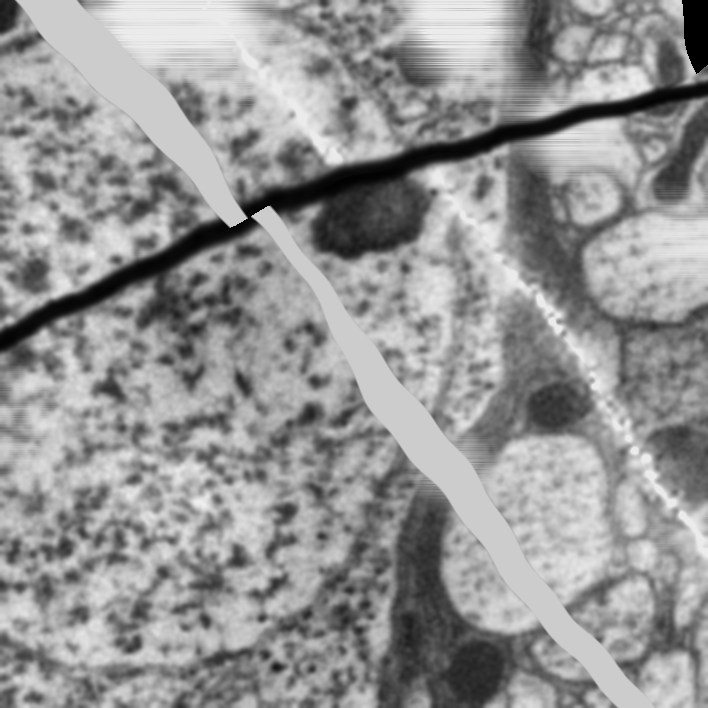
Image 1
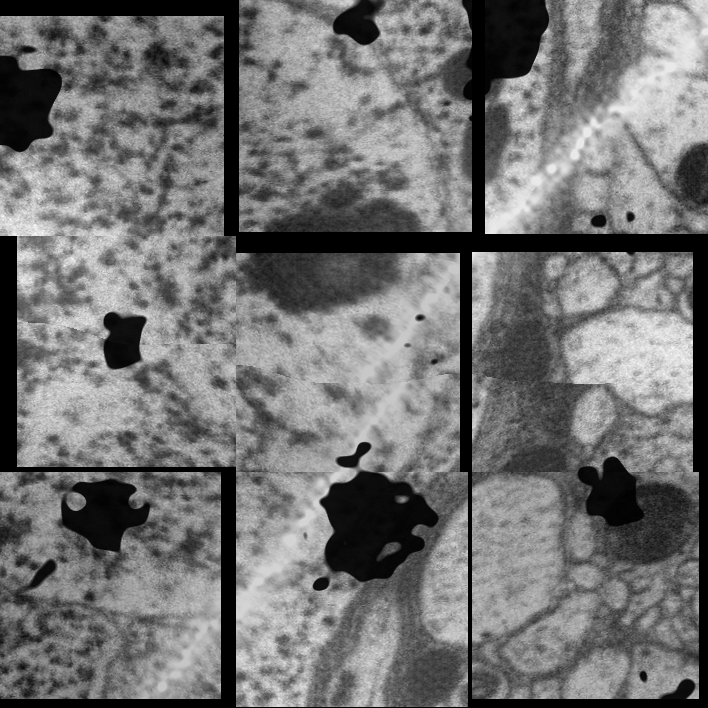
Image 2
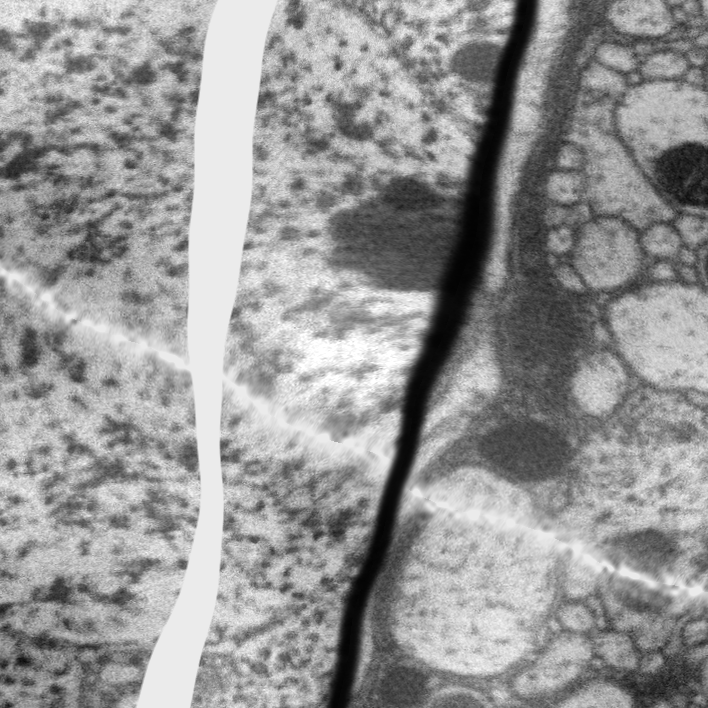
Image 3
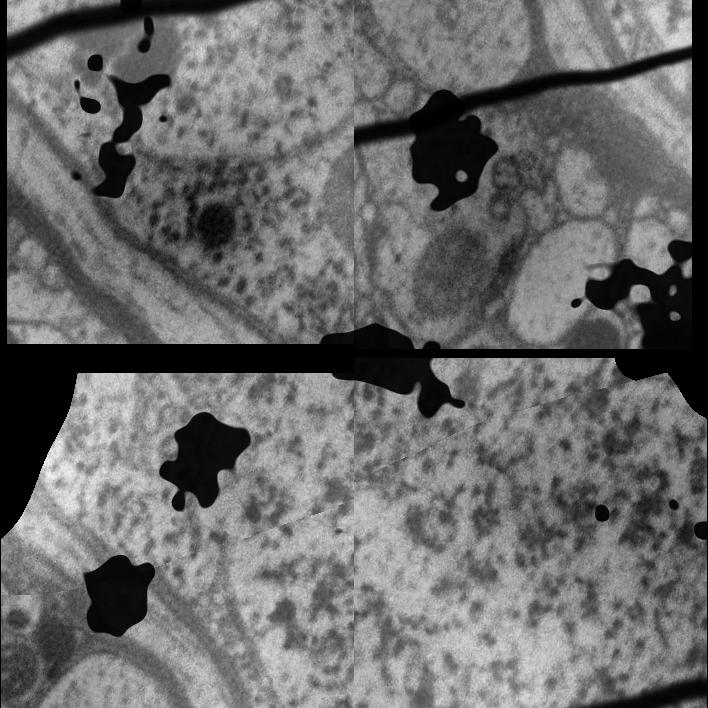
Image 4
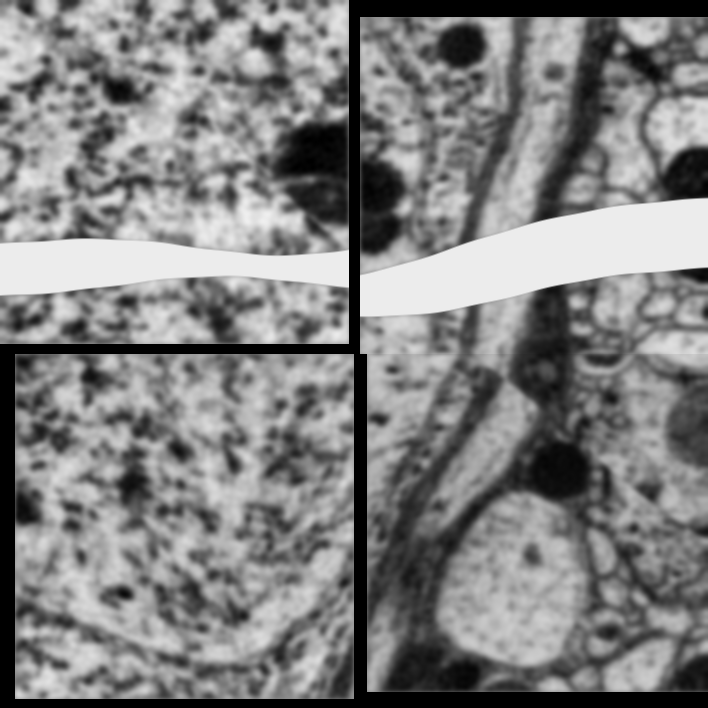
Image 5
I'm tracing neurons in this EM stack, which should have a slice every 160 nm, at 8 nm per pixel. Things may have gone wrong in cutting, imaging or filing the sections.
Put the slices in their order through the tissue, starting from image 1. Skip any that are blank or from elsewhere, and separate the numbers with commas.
1, 2, 3, 4, 5

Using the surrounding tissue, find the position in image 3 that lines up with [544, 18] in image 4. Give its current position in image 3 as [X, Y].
[423, 475]

